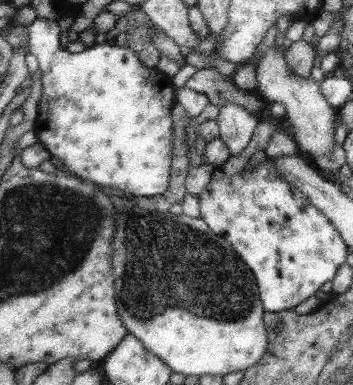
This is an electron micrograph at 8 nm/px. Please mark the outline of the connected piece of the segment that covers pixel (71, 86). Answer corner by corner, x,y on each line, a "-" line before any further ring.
37,18
29,24
27,28
29,53
37,58
39,71
41,71
41,99
38,103
38,114
34,121
34,128
32,131
36,135
42,146
48,153
59,159
61,163
69,170
70,173
75,173
81,179
87,179
91,183
99,183
103,187
109,187
111,191
123,191
123,193
133,196
141,195
152,199
160,196
165,190
169,180
169,171
171,166
171,135
173,135
173,120
171,120
171,109
175,104
173,95
172,79
165,74
161,74
155,68
144,67
133,50
127,47
119,47
103,43
101,45
93,45
85,48
80,53
70,53
60,47
60,25
58,20
50,20
46,18

